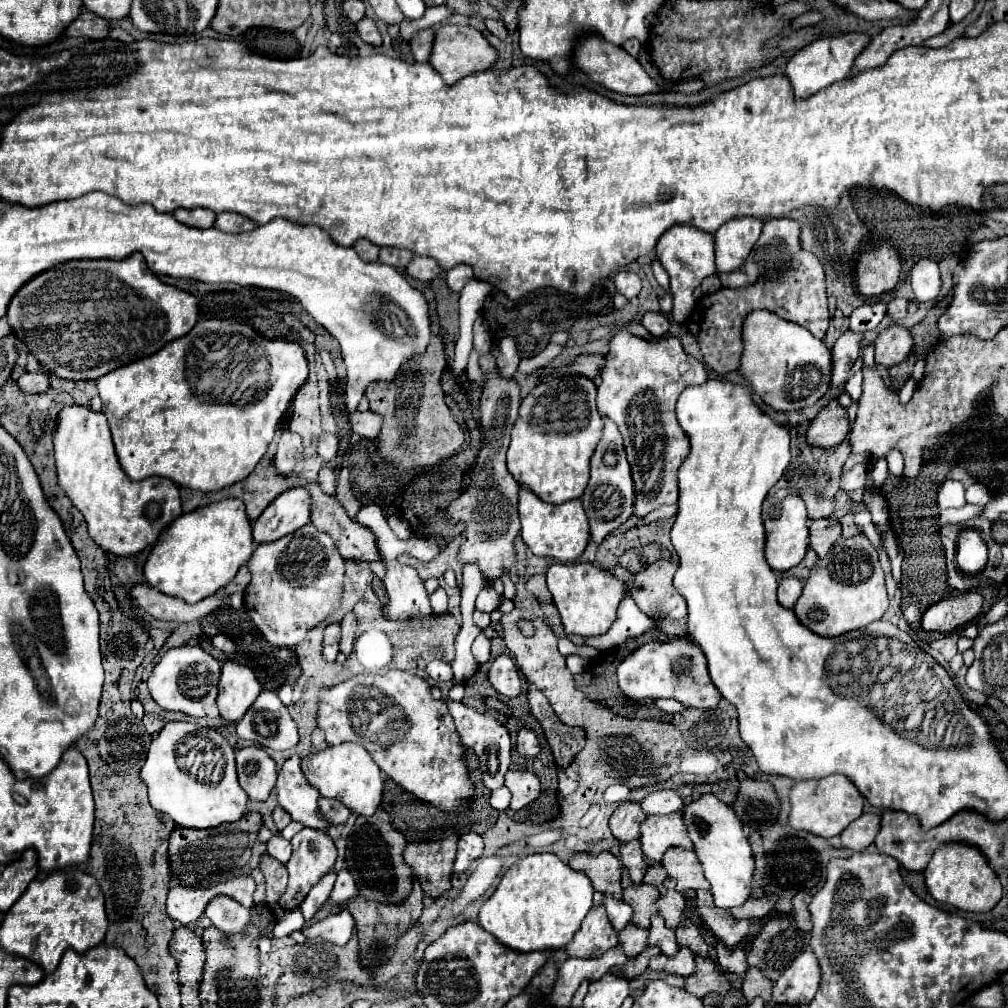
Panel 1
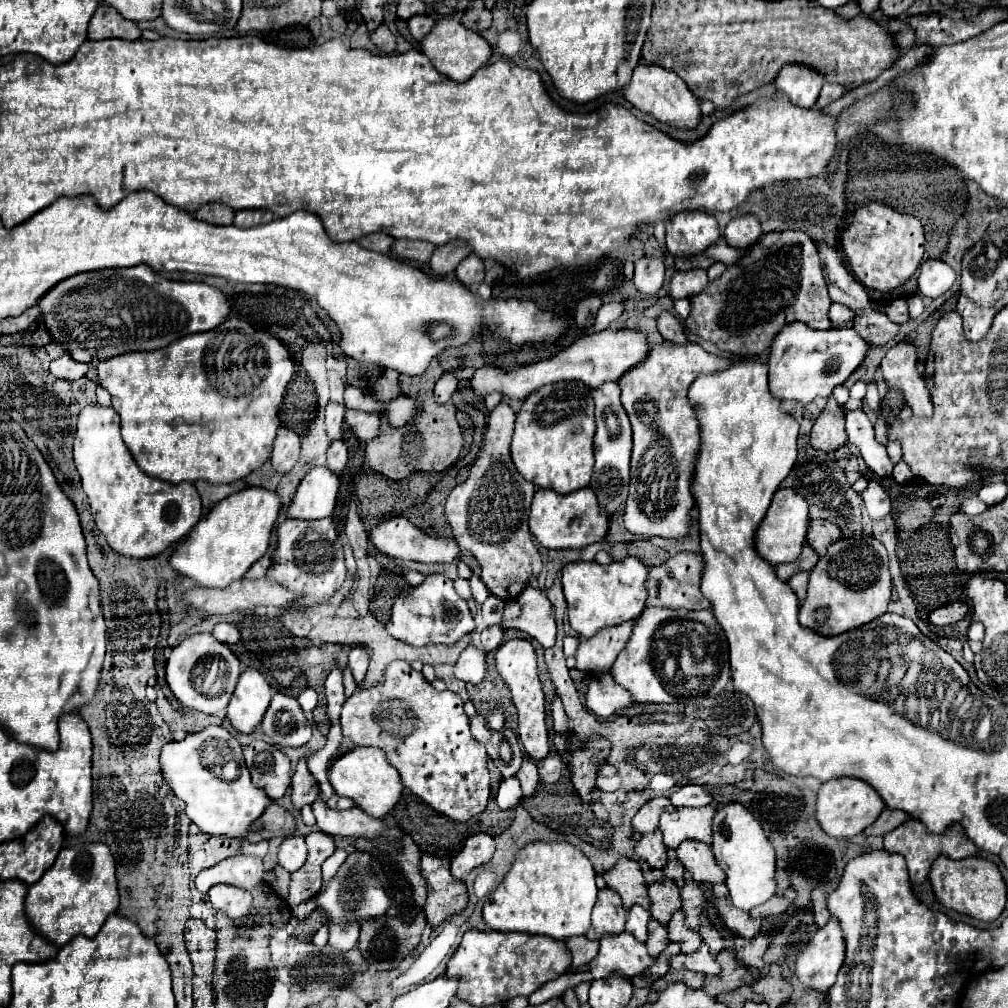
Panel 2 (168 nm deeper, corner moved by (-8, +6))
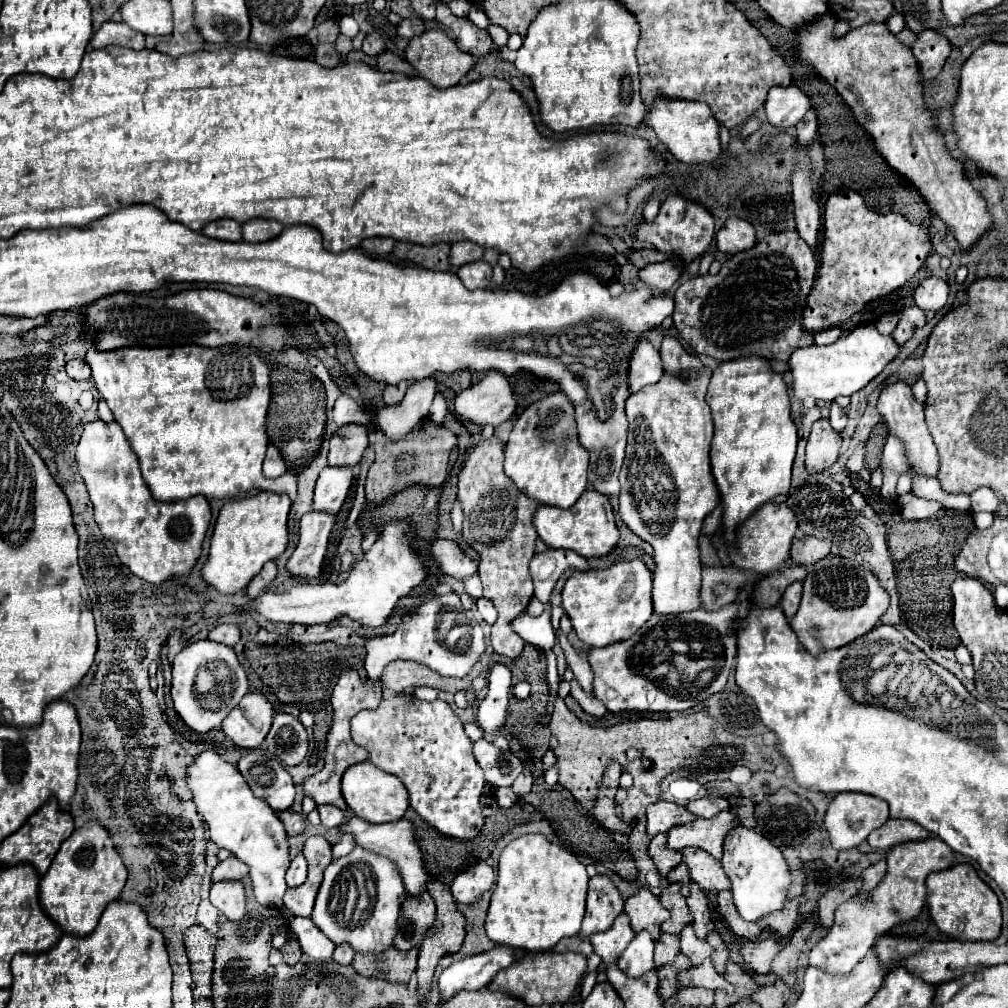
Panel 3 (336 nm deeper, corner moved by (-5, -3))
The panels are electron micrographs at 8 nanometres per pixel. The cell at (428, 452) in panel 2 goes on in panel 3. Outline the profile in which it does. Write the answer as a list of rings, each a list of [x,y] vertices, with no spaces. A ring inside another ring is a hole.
[[[422,421],[406,439],[400,441],[398,447],[389,447],[385,438],[380,430],[371,430],[369,433],[369,446],[376,457],[366,473],[366,483],[364,483],[368,503],[380,503],[410,485],[434,487],[445,482],[450,451],[457,445],[457,437],[444,425],[434,427],[432,421]]]

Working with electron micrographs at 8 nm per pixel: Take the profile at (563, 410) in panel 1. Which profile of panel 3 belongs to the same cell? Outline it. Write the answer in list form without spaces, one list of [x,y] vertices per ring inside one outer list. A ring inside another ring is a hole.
[[[562,391],[532,403],[516,419],[506,443],[504,473],[524,495],[550,507],[568,509],[584,493],[588,483],[588,455],[578,443],[574,405]]]

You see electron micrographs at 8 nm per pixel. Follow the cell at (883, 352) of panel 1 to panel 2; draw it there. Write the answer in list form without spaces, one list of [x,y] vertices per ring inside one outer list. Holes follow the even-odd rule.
[[[909,342],[895,344],[881,362],[881,372],[887,388],[899,390],[905,406],[913,410],[915,416],[931,416],[933,404],[927,390],[925,378],[917,374],[917,350]]]

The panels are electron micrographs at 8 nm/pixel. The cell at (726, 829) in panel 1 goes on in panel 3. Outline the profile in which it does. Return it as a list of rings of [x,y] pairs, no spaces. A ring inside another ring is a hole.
[[[732,827],[724,839],[722,869],[732,883],[734,905],[742,919],[758,921],[760,917],[780,911],[790,887],[790,871],[778,847],[774,847],[762,833],[748,827]]]

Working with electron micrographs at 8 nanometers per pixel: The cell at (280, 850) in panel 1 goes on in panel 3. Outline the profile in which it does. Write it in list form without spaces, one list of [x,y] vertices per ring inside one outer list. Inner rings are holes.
[[[298,853],[286,871],[286,883],[288,887],[298,887],[304,881],[306,881],[306,859],[302,853]]]

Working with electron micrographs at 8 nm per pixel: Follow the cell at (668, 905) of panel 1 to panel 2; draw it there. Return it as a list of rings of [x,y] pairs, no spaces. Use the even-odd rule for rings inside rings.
[[[685,874],[685,886],[681,888],[681,898],[683,898],[683,912],[687,916],[685,924],[689,924],[689,928],[699,928],[699,914],[703,910],[703,890],[699,888],[697,882],[691,880],[691,874]]]

